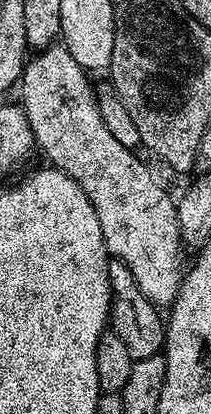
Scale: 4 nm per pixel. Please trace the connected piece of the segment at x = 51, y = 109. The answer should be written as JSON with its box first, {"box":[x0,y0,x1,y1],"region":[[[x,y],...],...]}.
{"box":[19,46,187,310],"region":[[[50,46],[42,48],[36,53],[37,56],[28,61],[24,72],[21,74],[19,81],[19,89],[21,88],[21,97],[19,103],[27,114],[27,122],[31,122],[31,130],[33,131],[33,139],[36,147],[41,148],[41,152],[46,156],[48,163],[54,168],[61,169],[63,174],[67,174],[76,184],[83,190],[83,194],[87,194],[87,198],[91,198],[91,206],[95,206],[95,215],[99,218],[99,230],[103,230],[103,242],[107,246],[110,257],[119,262],[123,262],[123,266],[127,266],[127,270],[131,270],[131,274],[135,274],[135,282],[139,282],[139,290],[143,290],[143,294],[158,310],[168,309],[175,302],[175,298],[181,289],[183,279],[183,269],[186,267],[187,260],[181,257],[183,253],[183,245],[181,243],[181,231],[179,230],[179,218],[177,217],[177,206],[174,197],[169,197],[169,192],[153,177],[153,172],[137,157],[138,153],[132,148],[122,146],[116,138],[107,130],[106,123],[103,122],[103,114],[99,114],[99,106],[97,105],[98,93],[93,92],[93,84],[89,81],[90,73],[83,66],[79,66],[75,59],[68,53],[64,46]]]}

